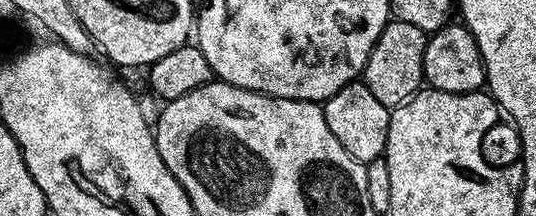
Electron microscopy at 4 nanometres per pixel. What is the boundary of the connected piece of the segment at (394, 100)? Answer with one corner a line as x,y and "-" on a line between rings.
397,19
387,21
384,31
372,47
372,55
368,55
364,83
380,103
391,107
403,105
424,85
424,47
427,34
420,27
412,27
412,23
404,23

